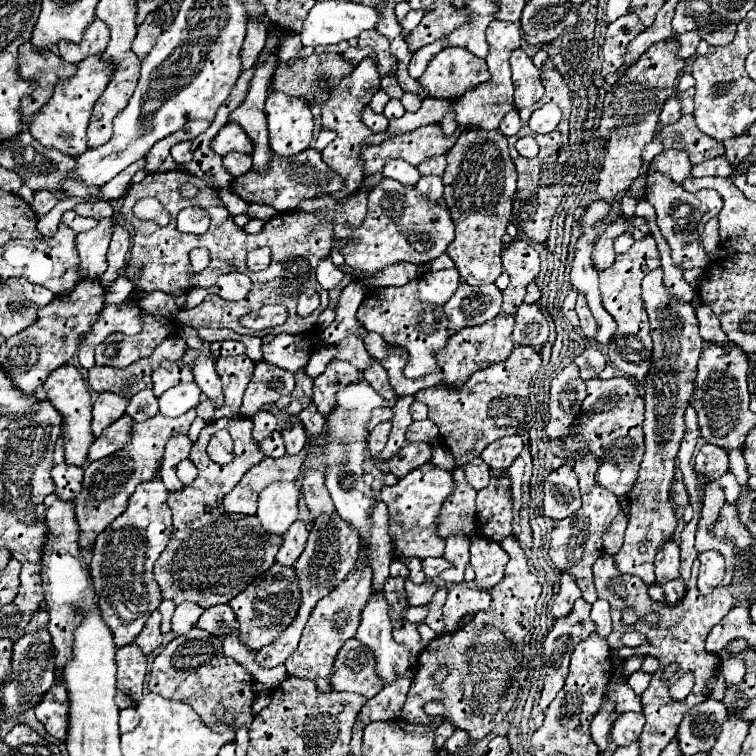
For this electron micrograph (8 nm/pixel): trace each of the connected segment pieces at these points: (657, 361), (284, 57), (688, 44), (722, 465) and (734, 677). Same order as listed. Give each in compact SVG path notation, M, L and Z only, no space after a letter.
M662 268L644 276L642 296L644 308L650 316L650 336L654 342L652 366L644 380L646 452L640 464L638 480L628 494L628 528L624 536L624 546L616 554L616 566L622 574L634 574L650 586L654 584L654 556L666 544L666 540L672 540L678 526L676 510L668 502L668 490L674 480L676 454L684 436L684 410L694 390L698 358L702 354L702 338L698 334L698 320L692 306L682 300L674 300L664 288Z
M288 34L282 42L280 42L280 48L278 48L278 62L288 62L292 58L296 58L302 50L302 44L298 40L298 34Z
M692 30L692 32L684 32L684 34L676 34L674 38L678 38L680 40L680 48L678 48L678 56L680 58L690 58L690 56L694 56L694 52L696 52L696 46L698 46L698 42L702 40L700 38L700 34L698 34L698 30Z
M704 444L694 458L694 472L706 480L718 480L728 472L728 454L714 444Z
M730 658L730 660L722 662L722 676L724 676L728 688L734 684L740 684L744 678L744 672L746 672L746 668L740 658Z

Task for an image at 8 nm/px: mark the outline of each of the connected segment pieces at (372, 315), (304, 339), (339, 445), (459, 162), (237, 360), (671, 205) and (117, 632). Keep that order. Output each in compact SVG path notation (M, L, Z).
M412 280L402 288L378 288L370 296L366 294L362 306L358 308L356 318L366 330L380 334L388 344L406 348L410 352L410 362L404 370L408 378L422 378L430 374L436 368L434 352L444 348L448 342L448 320L444 308L438 304L432 306L420 302L418 280Z
M278 334L270 344L262 346L262 354L268 364L274 364L288 372L298 372L308 364L312 346L314 338L308 334Z
M366 380L358 384L350 384L342 388L336 396L336 408L328 416L326 424L326 450L324 450L324 466L326 466L326 488L332 496L332 502L336 506L336 512L340 514L342 520L346 520L360 536L360 550L368 552L370 548L370 528L372 528L372 510L376 506L376 494L370 486L362 484L362 456L366 450L366 422L370 420L370 412L374 408L392 408L396 400L386 400L378 392L370 388Z
M470 128L446 154L444 200L456 226L456 238L448 246L460 278L468 284L496 282L502 270L502 248L506 226L512 216L512 200L516 192L516 170L508 156L508 140L498 130Z
M246 354L218 358L216 370L224 382L224 404L214 412L214 420L234 418L240 414L242 396L252 378L254 362Z
M652 172L648 176L646 200L656 208L660 232L672 248L672 260L678 266L682 266L684 270L692 268L692 266L702 266L704 268L710 260L708 260L706 252L702 248L700 234L704 232L706 222L710 218L718 216L718 212L722 210L722 198L714 190L700 190L696 194L690 194L680 184L672 182L668 176L664 176L662 172Z
M160 476L152 482L142 482L128 500L126 512L122 512L98 538L92 552L90 572L98 596L98 606L104 622L114 634L116 646L130 644L142 632L152 610L162 602L160 588L154 580L152 568L166 548L172 532L172 512L166 504L168 490L160 482Z

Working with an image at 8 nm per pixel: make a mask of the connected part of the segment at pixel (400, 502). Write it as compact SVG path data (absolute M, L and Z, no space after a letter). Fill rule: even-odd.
M432 462L422 464L414 472L406 474L398 480L396 486L384 486L380 492L380 500L386 502L390 510L390 536L394 540L394 554L400 556L442 556L444 552L444 538L436 534L436 518L440 508L448 496L454 492L452 472L434 466Z

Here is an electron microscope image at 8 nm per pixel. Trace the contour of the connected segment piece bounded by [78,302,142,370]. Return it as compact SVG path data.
M108 304L102 308L98 322L92 326L92 330L82 338L80 350L78 350L78 362L84 370L94 368L94 348L112 332L124 332L124 334L138 334L142 330L142 310L134 304Z

